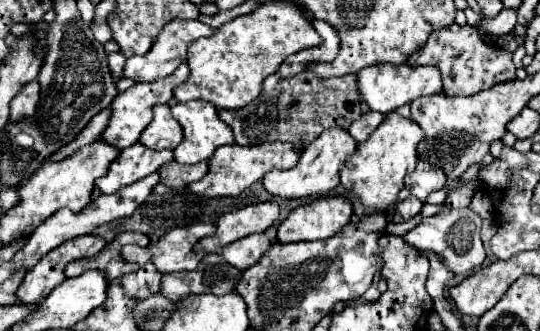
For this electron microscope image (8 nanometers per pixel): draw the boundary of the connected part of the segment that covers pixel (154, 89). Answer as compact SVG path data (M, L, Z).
M181 64L173 74L165 76L165 78L161 78L161 80L157 80L157 82L135 84L133 88L129 88L129 90L125 90L125 92L119 92L119 94L115 96L115 100L111 102L111 106L109 106L109 112L111 112L109 124L107 124L107 128L97 136L97 140L105 142L105 144L109 144L109 146L113 146L113 148L117 148L117 150L123 150L123 148L135 144L135 142L139 140L141 130L145 130L147 124L149 124L151 118L153 118L153 112L151 112L153 104L167 104L167 102L173 98L173 90L175 90L177 86L181 86L181 84L187 80L187 76L189 76L189 66L187 66L187 64Z

